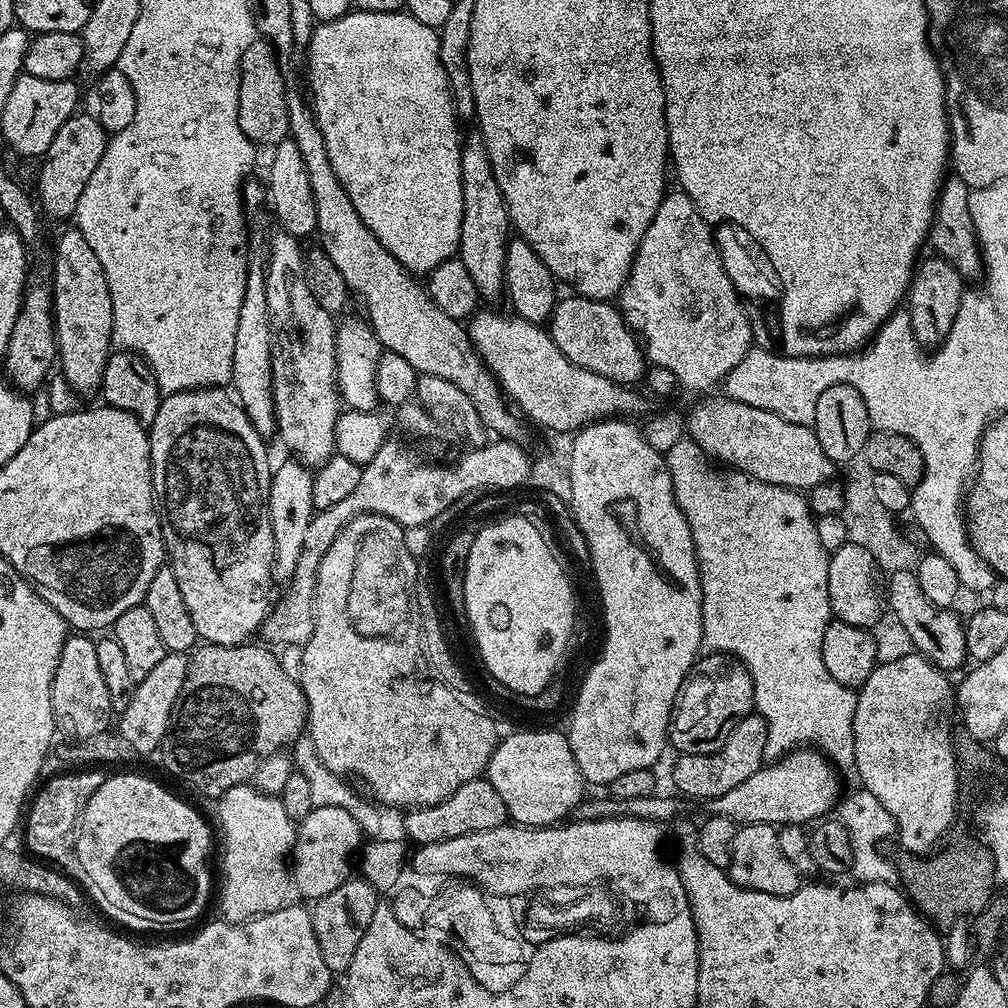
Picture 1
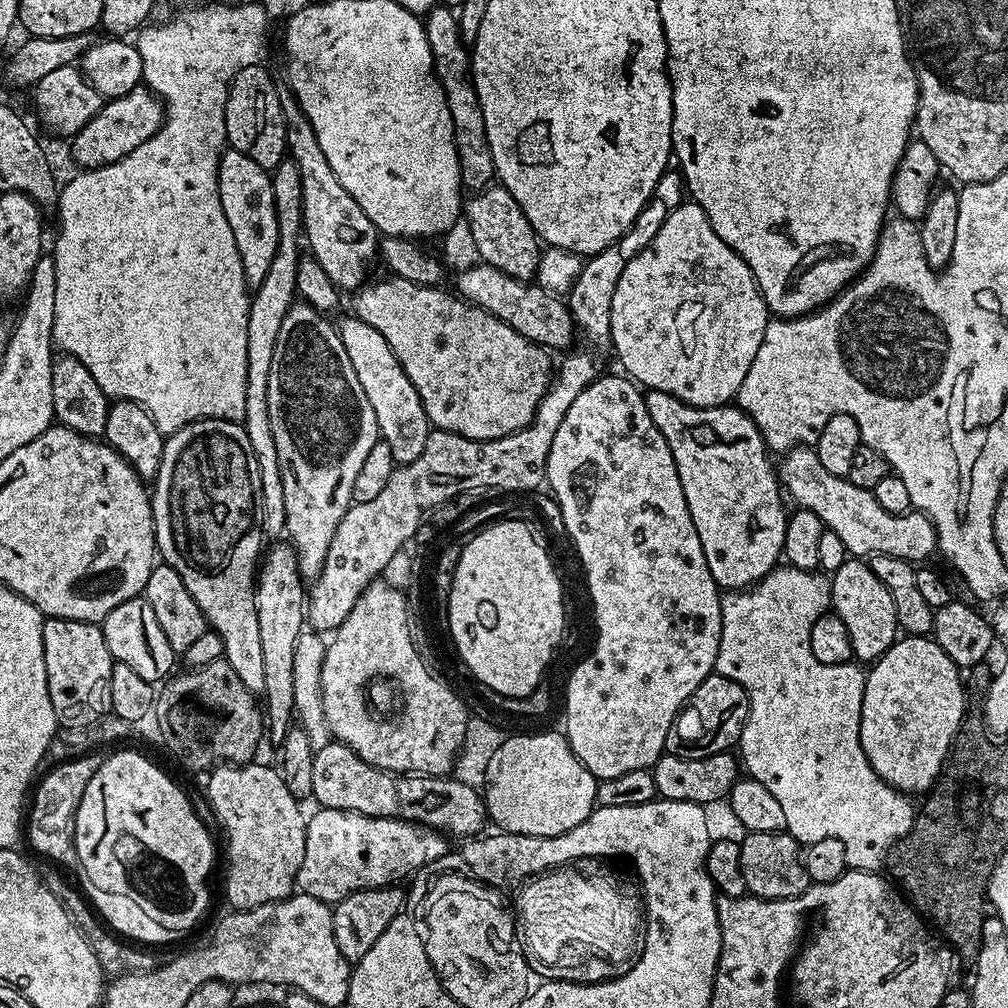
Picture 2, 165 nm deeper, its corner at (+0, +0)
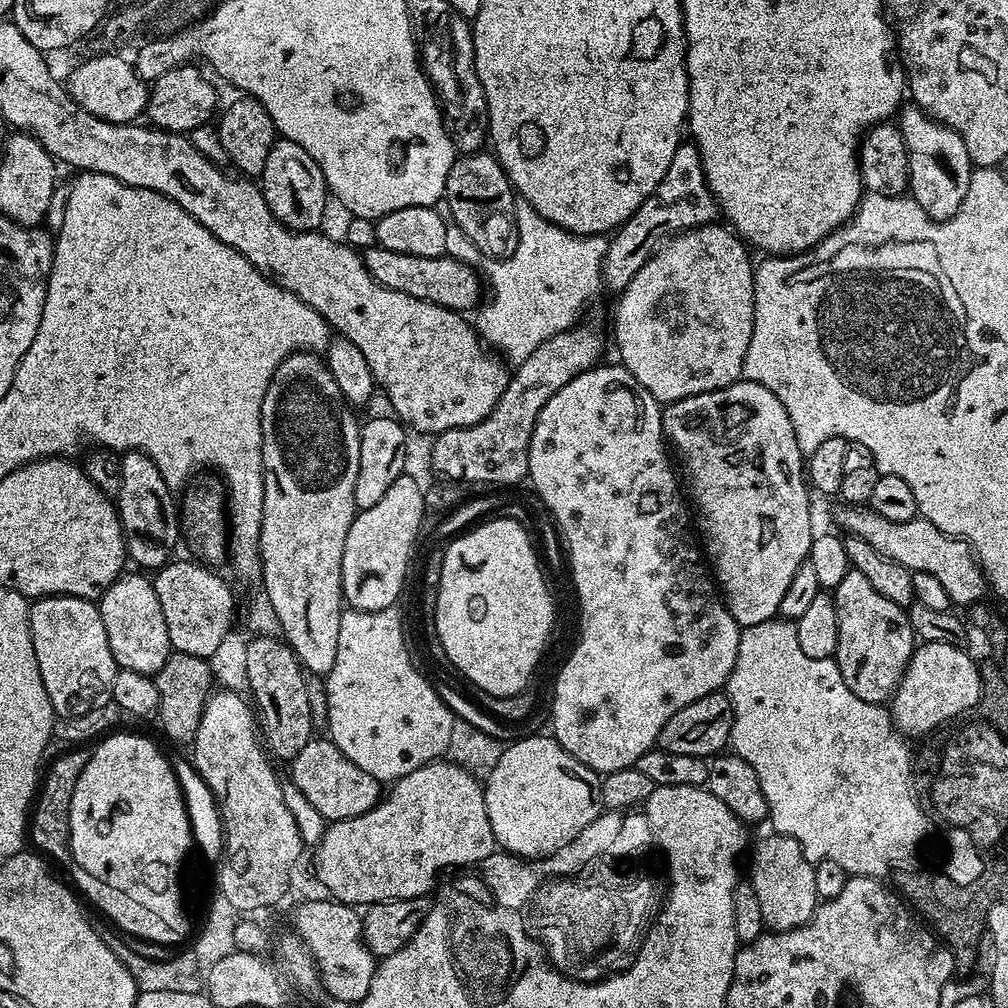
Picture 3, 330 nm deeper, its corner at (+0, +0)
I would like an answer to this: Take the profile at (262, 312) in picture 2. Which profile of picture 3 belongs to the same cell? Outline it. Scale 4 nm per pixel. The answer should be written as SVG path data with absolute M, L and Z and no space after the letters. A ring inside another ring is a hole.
M283 138L277 139L270 154L266 154L266 166L262 166L258 183L274 218L278 218L278 222L286 225L291 232L314 232L321 227L330 201L328 184L318 162L314 162L302 146Z

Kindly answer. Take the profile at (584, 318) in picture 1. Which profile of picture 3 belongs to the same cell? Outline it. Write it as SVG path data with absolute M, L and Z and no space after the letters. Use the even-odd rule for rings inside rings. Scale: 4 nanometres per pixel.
M379 246L363 249L362 255L368 273L390 290L410 294L410 298L434 302L438 306L449 308L451 312L461 314L467 313L467 308L475 309L481 303L482 276L472 269L471 263L455 260L447 254L438 258L414 258L414 254L394 254L394 250Z

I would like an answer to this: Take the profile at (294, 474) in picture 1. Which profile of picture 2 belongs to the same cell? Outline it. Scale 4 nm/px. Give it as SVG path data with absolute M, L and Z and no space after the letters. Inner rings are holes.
M276 542L272 549L265 551L256 578L256 613L258 614L259 637L262 638L263 673L265 690L262 704L266 709L266 732L272 735L273 745L280 745L286 738L290 721L294 713L294 642L298 642L298 634L306 628L306 581L300 574L296 551L291 543Z

